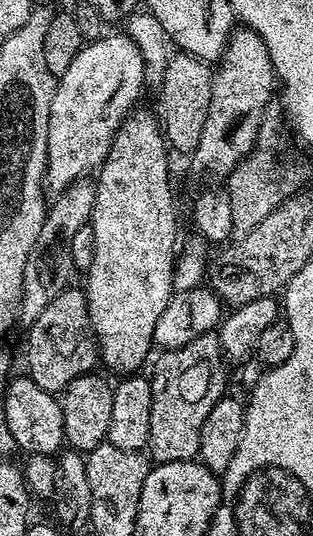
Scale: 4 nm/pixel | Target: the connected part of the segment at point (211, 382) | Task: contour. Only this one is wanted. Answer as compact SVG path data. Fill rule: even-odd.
M209 334L191 340L181 348L170 348L150 371L152 381L152 397L150 398L150 438L147 451L156 464L166 462L182 462L196 460L200 454L200 439L202 438L202 422L206 422L206 414L214 410L214 406L225 395L228 384L228 372L224 369L226 357L220 350L219 335Z

